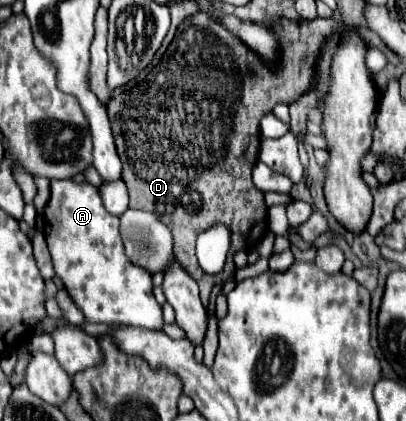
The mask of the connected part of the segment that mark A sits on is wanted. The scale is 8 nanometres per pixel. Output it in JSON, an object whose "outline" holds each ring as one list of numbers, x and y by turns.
{"outline":[[50,180,50,200,44,212,46,228,44,236,54,260,56,274,64,280,72,300,76,306,84,312,88,322,106,322,110,324,112,320,124,320,130,318,132,326,150,326,150,328,162,328,162,308,156,302,152,294,152,274,128,260,124,254,124,244,118,232,120,220,104,208,98,188,92,184,78,184,74,180]]}

